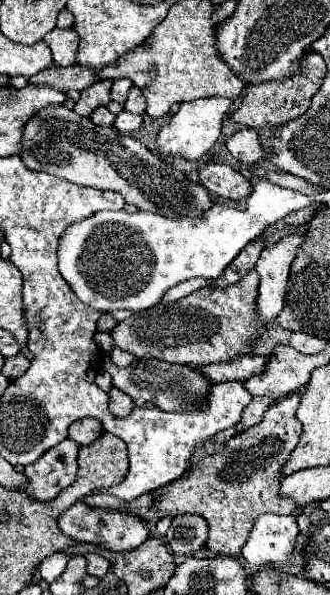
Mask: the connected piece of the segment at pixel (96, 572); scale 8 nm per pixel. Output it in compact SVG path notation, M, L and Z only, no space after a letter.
M90 553L90 555L86 555L86 559L88 559L88 565L86 565L88 575L94 575L94 577L102 579L106 575L110 563L102 555L98 555L98 553Z

